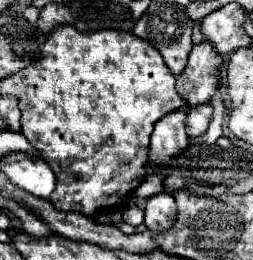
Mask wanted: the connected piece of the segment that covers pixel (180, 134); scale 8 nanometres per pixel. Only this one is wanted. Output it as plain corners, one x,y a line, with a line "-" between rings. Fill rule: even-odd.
174,111
162,117
150,139
150,163
154,167
170,167
170,161
188,147
186,135
186,111

